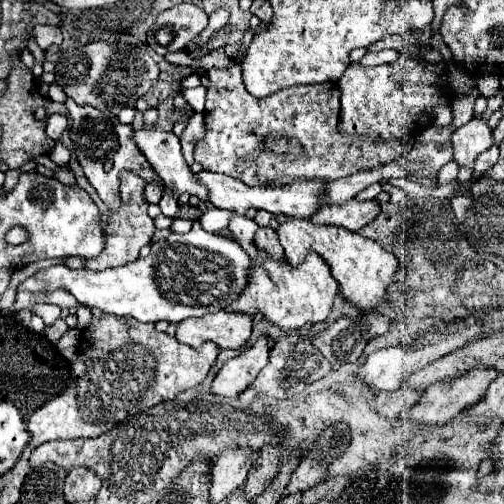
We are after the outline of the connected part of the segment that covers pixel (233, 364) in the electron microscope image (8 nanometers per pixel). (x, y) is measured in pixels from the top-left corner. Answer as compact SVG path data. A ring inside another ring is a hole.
M261 337L257 343L249 349L245 349L241 355L229 359L217 373L217 377L211 383L211 393L219 397L235 397L241 391L245 391L257 377L257 373L263 369L263 365L269 359L269 347L267 339Z

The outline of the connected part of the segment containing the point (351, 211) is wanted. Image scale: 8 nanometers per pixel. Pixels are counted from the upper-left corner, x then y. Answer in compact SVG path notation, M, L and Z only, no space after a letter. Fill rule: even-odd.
M347 201L345 205L325 205L317 213L311 215L311 223L317 225L333 225L343 227L347 231L359 231L369 221L379 215L381 207L377 201Z

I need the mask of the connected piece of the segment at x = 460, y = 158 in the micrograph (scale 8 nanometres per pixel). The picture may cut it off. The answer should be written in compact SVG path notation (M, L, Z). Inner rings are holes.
M475 117L463 127L453 131L451 145L453 145L453 161L459 167L473 169L473 163L479 157L479 153L487 151L493 145L493 133L483 119Z

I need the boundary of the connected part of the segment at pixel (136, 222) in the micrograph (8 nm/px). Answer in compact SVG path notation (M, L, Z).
M69 163L67 167L69 167L69 171L75 175L77 185L79 185L81 189L85 189L85 191L89 189L87 193L91 195L91 199L93 199L95 205L99 207L99 211L101 211L101 223L103 223L103 233L105 233L105 241L107 241L105 251L103 251L97 259L89 259L89 261L87 261L87 269L91 269L91 271L101 271L101 269L119 267L119 265L123 265L123 263L135 261L135 259L139 257L139 249L151 241L151 235L153 235L153 231L155 231L153 219L147 215L147 203L145 203L145 199L143 199L145 183L141 183L141 179L137 179L137 175L133 175L133 173L121 175L121 189L119 189L119 193L121 193L121 207L113 211L113 209L105 207L105 203L97 197L97 191L93 191L93 189L89 187L89 183L87 183L85 177L83 177L83 171L81 171L81 165L79 165L79 163Z

